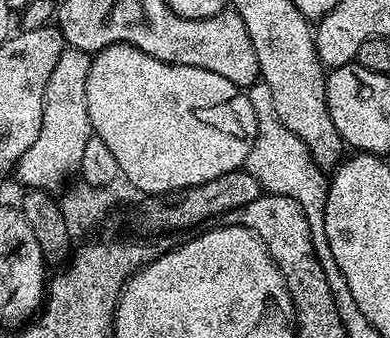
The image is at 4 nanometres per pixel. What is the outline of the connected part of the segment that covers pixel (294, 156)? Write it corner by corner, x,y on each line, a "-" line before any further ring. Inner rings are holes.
257,80
248,87
247,95
259,121
258,136
254,140
253,148
244,162
244,169
256,176
263,188
272,194
287,195
290,199
301,204
309,223
310,239
313,242
314,255
325,275
325,282
332,293
333,304
338,310
339,306
347,306
353,302
353,292
346,283
341,268
337,266
333,252
330,251
328,236
325,235
325,202
328,200
328,177
316,164
308,146
293,135
279,120
273,107
273,92
262,80

